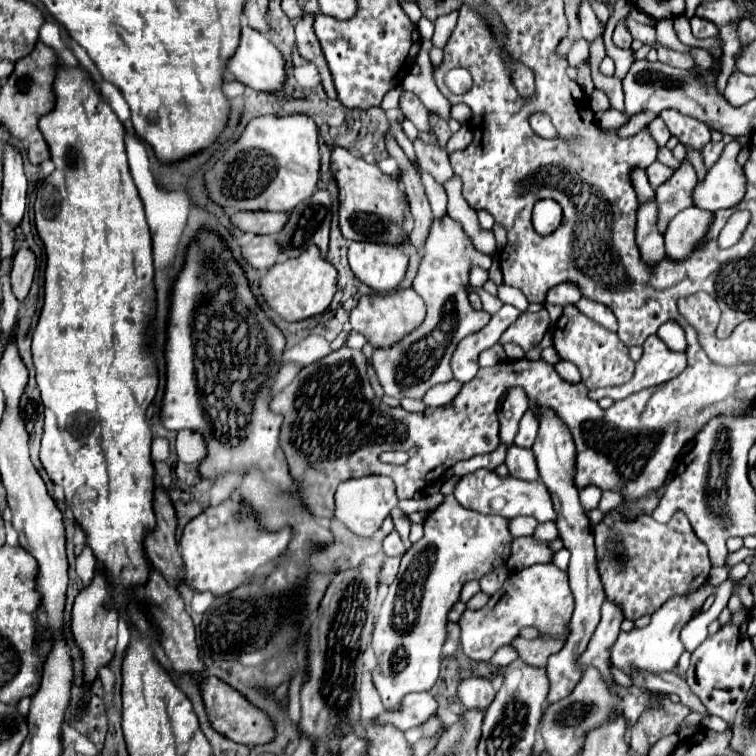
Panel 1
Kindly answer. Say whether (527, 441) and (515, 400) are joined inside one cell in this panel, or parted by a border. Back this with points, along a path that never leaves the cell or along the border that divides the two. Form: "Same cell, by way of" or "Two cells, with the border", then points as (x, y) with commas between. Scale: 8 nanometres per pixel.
Two cells, with the border (514, 445), (514, 440), (519, 430), (520, 420), (528, 410)

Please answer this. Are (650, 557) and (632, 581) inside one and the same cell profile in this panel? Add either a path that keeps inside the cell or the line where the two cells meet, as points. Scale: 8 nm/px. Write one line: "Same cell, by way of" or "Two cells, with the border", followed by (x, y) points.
Same cell, by way of (628, 569)

